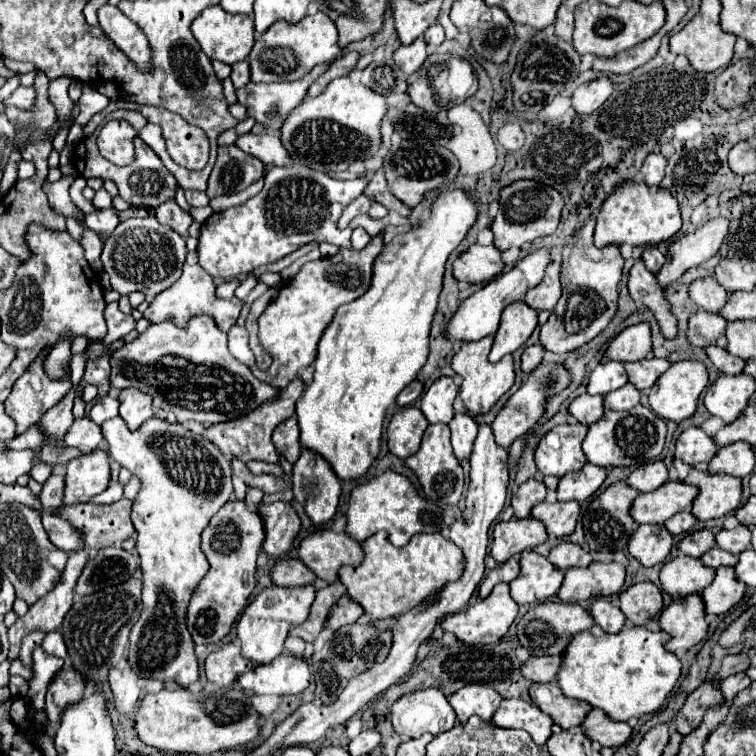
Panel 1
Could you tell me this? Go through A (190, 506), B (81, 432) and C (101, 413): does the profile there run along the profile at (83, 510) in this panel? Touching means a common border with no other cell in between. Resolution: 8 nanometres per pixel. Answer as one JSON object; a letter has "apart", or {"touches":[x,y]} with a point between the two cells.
{"A":{"touches":[131,520]},"B":"apart","C":"apart"}

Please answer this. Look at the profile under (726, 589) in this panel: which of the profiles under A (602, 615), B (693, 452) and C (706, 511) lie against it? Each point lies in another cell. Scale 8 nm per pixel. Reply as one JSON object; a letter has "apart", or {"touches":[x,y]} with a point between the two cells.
{"A":"apart","B":"apart","C":"apart"}

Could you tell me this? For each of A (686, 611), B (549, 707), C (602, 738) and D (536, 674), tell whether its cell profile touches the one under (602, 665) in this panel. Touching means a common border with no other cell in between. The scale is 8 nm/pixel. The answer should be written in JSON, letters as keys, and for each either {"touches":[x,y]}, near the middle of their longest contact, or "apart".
{"A":{"touches":[669,641]},"B":{"touches":[571,697]},"C":{"touches":[609,716]},"D":{"touches":[560,668]}}

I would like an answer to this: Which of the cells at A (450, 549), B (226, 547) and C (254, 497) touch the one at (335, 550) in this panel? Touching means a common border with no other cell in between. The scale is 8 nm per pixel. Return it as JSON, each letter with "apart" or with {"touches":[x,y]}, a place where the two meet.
{"A":{"touches":[353,565]},"B":"apart","C":"apart"}

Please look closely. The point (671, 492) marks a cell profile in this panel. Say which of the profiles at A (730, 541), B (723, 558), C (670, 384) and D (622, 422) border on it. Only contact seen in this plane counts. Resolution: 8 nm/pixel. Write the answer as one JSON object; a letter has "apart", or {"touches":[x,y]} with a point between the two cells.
{"A":"apart","B":"apart","C":"apart","D":"apart"}

